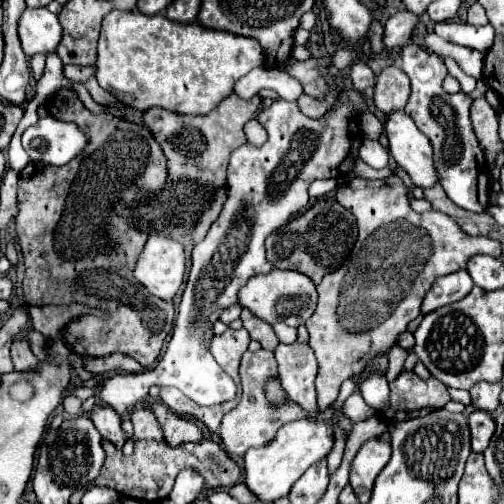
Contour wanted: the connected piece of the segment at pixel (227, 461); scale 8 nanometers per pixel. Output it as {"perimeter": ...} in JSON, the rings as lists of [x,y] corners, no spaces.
{"perimeter":[[[137,408],[131,412],[131,422],[135,426],[135,450],[131,456],[125,456],[117,446],[103,439],[102,446],[107,452],[105,466],[101,474],[91,482],[91,486],[107,486],[119,492],[127,498],[147,500],[147,502],[163,502],[177,478],[177,474],[185,468],[197,470],[205,478],[207,490],[219,490],[219,488],[231,488],[241,478],[241,468],[235,464],[235,460],[213,440],[199,440],[199,442],[185,442],[185,446],[169,448],[165,446],[165,438],[161,434],[161,426],[155,418],[155,414],[149,408]]]}

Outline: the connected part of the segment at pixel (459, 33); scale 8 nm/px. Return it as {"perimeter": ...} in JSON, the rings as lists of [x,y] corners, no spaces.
{"perimeter":[[[455,22],[435,24],[435,34],[449,42],[475,48],[479,52],[487,52],[491,48],[493,36],[495,36],[495,32],[489,24],[487,26],[471,26],[471,24],[455,24]]]}

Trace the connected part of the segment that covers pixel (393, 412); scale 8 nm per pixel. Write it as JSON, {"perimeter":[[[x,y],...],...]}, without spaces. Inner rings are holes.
{"perimeter":[[[401,372],[397,380],[389,382],[389,388],[391,404],[389,410],[381,414],[385,422],[417,418],[419,410],[437,410],[451,400],[443,382],[439,382],[437,378],[421,380],[415,372]]]}

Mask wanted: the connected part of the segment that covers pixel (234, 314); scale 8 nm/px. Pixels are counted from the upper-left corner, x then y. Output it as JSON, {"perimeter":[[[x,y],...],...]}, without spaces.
{"perimeter":[[[238,303],[233,304],[233,306],[227,306],[227,308],[221,312],[221,318],[219,318],[219,320],[221,320],[223,324],[231,324],[235,318],[240,317],[241,311],[242,307]]]}

